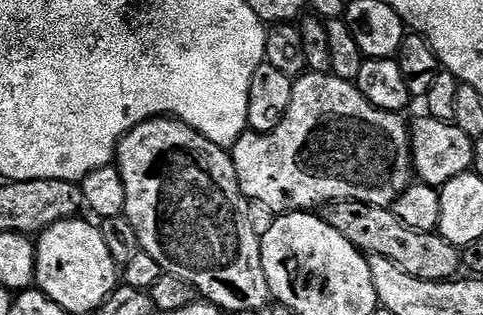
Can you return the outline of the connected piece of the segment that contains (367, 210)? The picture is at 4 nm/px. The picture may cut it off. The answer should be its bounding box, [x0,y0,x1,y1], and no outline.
[322,199,462,281]

